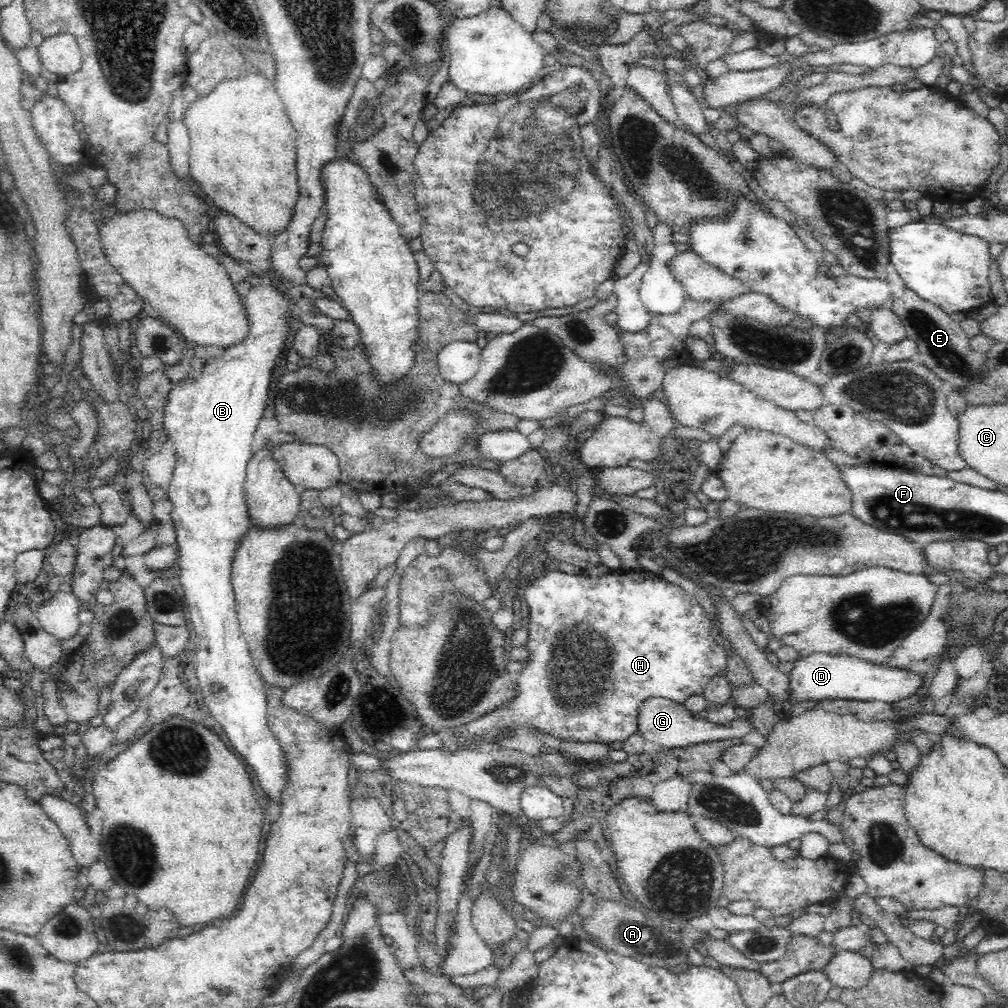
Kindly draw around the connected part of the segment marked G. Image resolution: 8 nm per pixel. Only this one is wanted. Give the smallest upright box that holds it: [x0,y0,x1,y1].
[637,697,755,749]

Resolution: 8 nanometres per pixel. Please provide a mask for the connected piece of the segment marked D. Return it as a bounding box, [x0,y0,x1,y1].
[788,653,922,703]

